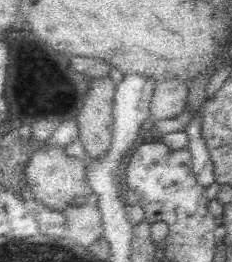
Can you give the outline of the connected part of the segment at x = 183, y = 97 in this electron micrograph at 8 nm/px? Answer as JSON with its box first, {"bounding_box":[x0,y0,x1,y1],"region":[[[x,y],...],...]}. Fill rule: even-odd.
{"bounding_box":[149,77,188,121],"region":[[[180,77],[158,80],[151,98],[149,112],[155,121],[177,117],[187,108],[188,87]]]}

